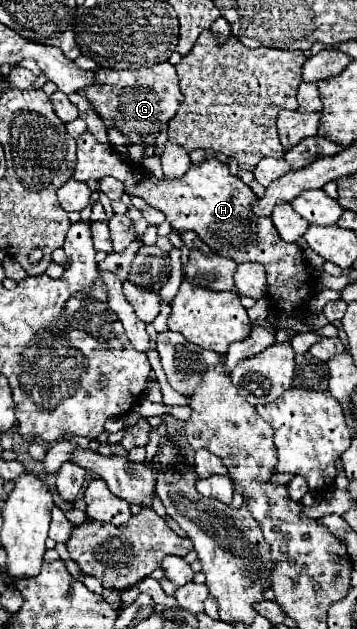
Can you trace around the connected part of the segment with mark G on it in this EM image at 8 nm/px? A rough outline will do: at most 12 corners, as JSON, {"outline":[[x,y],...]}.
{"outline":[[173,65],[103,69],[79,95],[151,145],[183,103]]}

